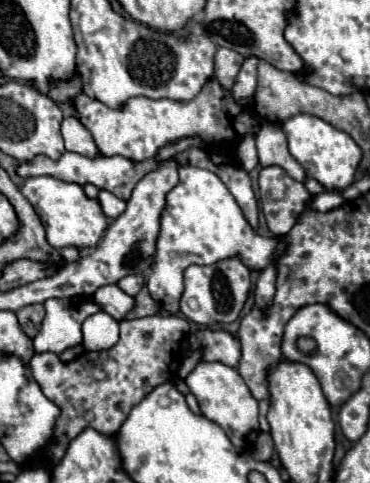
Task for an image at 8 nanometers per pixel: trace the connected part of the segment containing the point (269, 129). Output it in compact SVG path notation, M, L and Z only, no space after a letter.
M263 122L261 130L257 134L257 154L259 154L259 164L263 168L267 166L281 166L291 178L303 182L307 174L303 172L301 164L289 154L287 148L287 138L281 130L281 126Z

